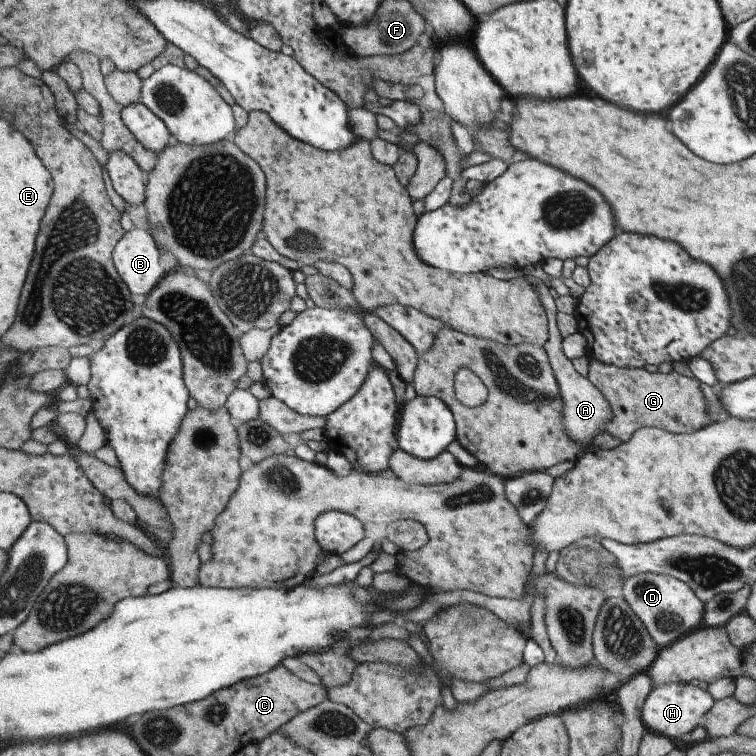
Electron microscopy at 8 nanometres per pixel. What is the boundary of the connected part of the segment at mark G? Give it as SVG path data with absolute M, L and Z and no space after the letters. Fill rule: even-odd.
M587 355L589 362L588 377L607 401L611 418L604 424L602 432L607 432L621 443L632 438L643 427L655 427L670 433L692 433L709 422L705 409L705 399L695 377L687 377L670 371L667 374L648 372L641 368L623 367L602 363Z

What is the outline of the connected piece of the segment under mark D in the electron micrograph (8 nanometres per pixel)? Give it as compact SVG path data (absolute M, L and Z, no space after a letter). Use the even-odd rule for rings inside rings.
M639 573L627 577L622 584L622 597L659 648L666 647L689 632L702 627L704 603L686 584L675 577L653 573Z

